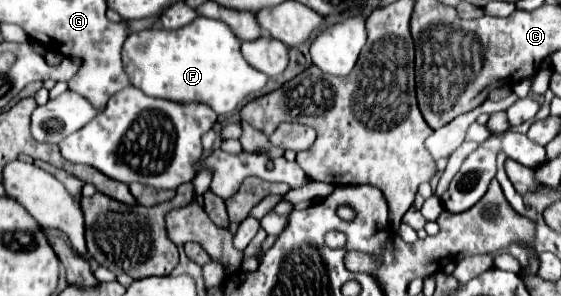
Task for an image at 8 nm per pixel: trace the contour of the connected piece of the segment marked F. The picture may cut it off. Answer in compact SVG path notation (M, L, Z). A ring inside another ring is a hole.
M198 16L188 26L172 32L164 28L132 32L122 46L122 62L130 82L148 96L180 104L202 102L216 114L230 114L268 82L266 74L250 68L242 58L240 44L230 26Z

